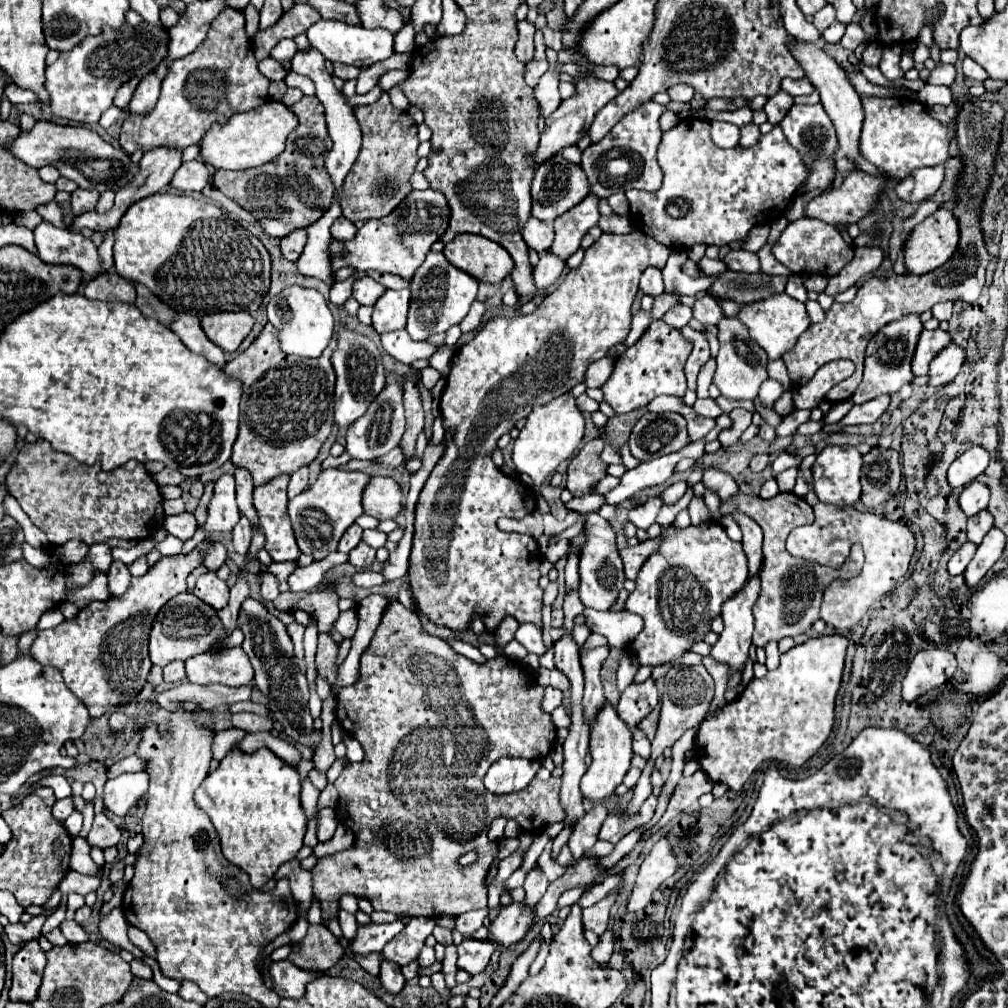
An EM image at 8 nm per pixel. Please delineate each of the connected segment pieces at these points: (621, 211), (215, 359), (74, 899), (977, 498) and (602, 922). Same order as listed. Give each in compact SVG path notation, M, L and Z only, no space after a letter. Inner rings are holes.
M624 193L612 195L612 197L608 197L606 201L608 201L608 205L612 207L612 211L614 211L616 215L626 215L626 213L628 213L628 199L626 199Z
M178 313L178 317L170 323L170 329L182 339L182 343L190 351L206 355L206 359L210 359L212 363L216 363L220 367L226 363L224 351L206 337L204 329L200 327L200 319L198 317L186 315L186 313Z
M75 893L68 895L66 919L74 920L75 911L85 904L84 897Z
M972 481L972 483L960 493L960 507L962 507L962 511L966 513L966 517L974 517L978 511L986 509L988 497L990 497L988 487L986 487L984 483Z
M620 879L620 883L606 895L606 899L602 899L602 901L598 901L596 905L592 905L592 907L588 907L588 909L582 911L582 915L584 915L584 927L586 927L586 929L594 931L596 935L602 935L602 933L608 929L610 909L612 909L612 905L616 903L622 887L624 887L624 879Z

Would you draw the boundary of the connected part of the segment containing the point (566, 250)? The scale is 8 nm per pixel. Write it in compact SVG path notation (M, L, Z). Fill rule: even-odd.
M590 193L582 203L578 203L554 221L556 237L548 251L552 255L558 255L562 261L568 261L568 257L580 247L580 241L586 235L586 231L594 227L598 219L598 197Z

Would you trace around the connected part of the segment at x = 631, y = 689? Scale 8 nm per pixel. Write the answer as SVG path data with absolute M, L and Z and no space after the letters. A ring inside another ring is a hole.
M652 677L644 683L632 683L624 689L618 703L618 715L628 727L636 727L658 703L658 689Z

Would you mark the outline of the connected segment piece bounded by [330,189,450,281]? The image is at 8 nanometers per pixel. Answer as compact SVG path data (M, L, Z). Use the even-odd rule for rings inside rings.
M434 189L412 191L404 199L404 203L398 205L398 209L394 209L388 217L366 221L352 241L334 239L330 245L332 267L340 269L352 265L358 271L374 269L410 281L414 277L414 271L424 263L424 257L430 251L432 243L444 235L448 219L450 219L450 205L446 203L442 191Z

